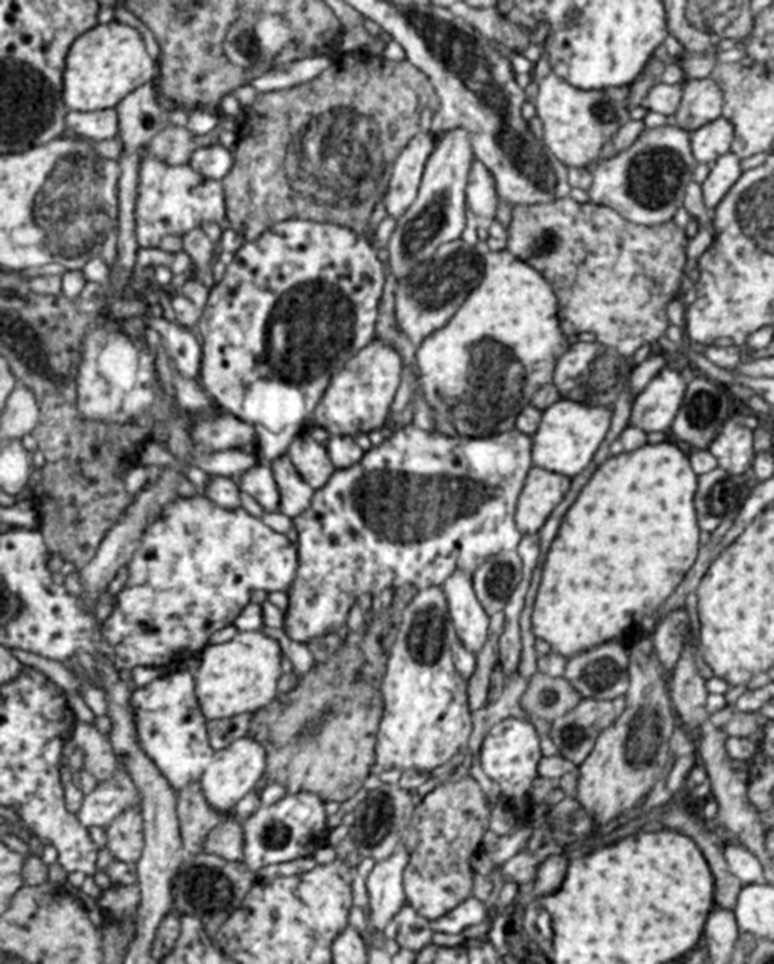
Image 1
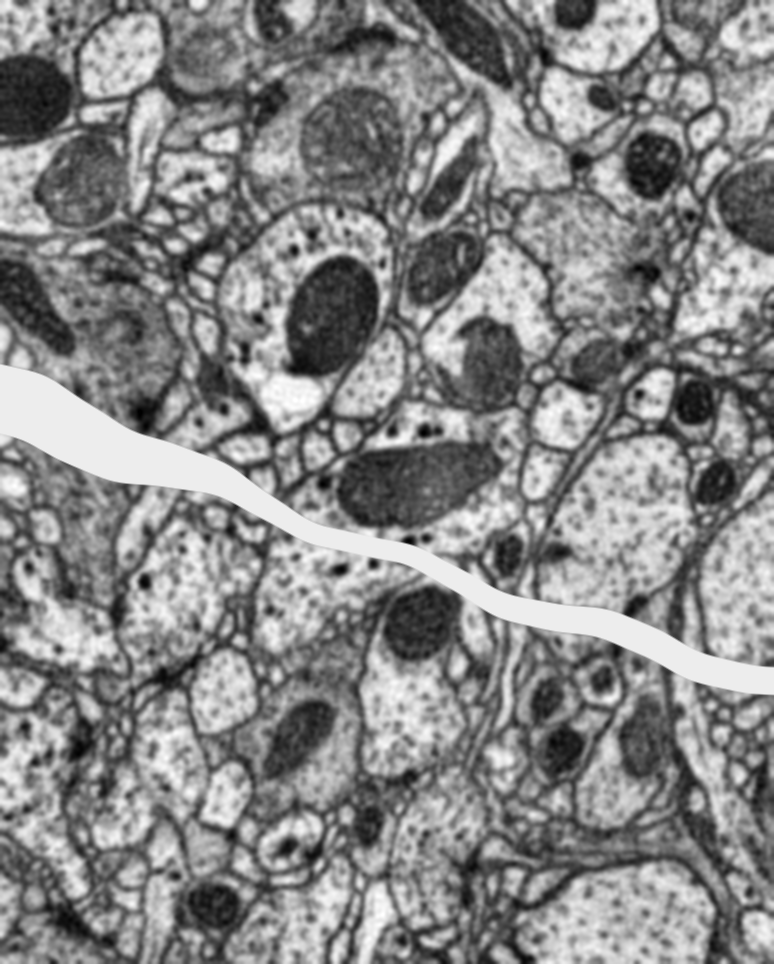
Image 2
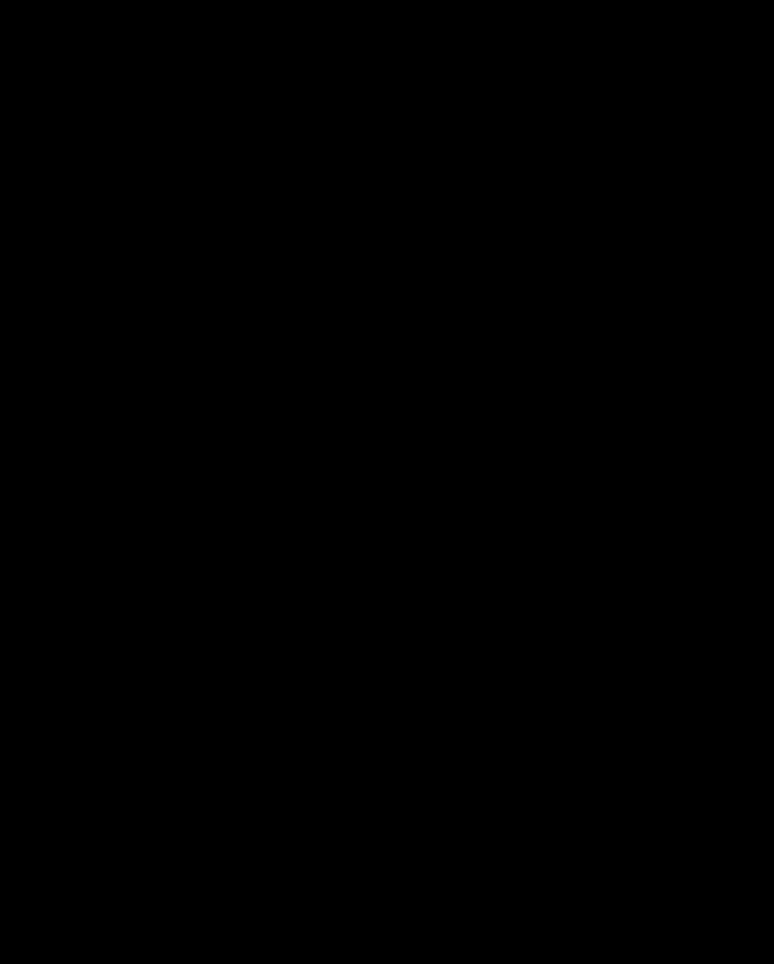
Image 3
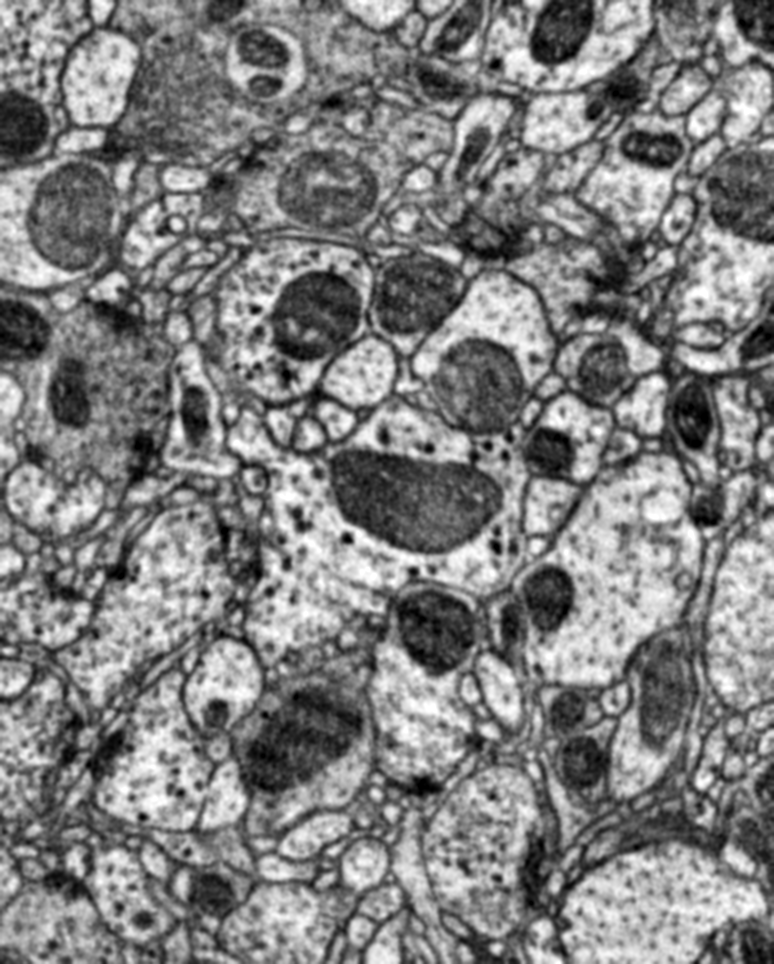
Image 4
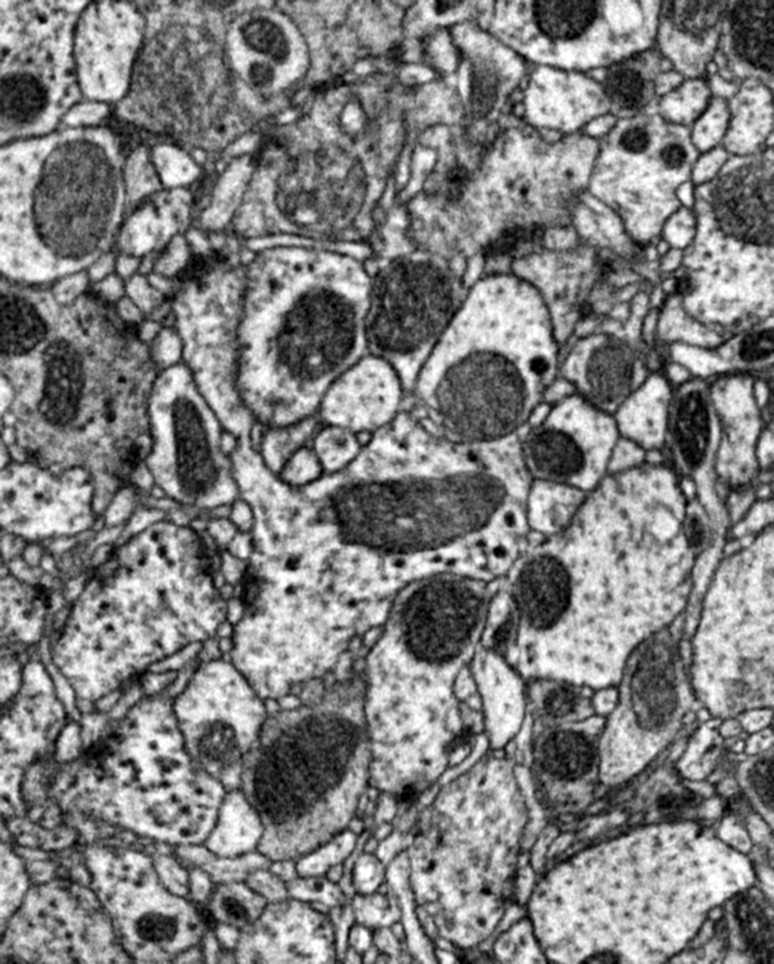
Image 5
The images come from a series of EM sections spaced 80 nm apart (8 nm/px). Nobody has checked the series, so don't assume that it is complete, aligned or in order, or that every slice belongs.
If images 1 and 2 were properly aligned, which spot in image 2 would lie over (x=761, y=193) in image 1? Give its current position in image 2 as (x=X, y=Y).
(x=754, y=186)

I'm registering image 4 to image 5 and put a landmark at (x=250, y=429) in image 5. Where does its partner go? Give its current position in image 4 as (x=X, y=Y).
(x=253, y=402)

